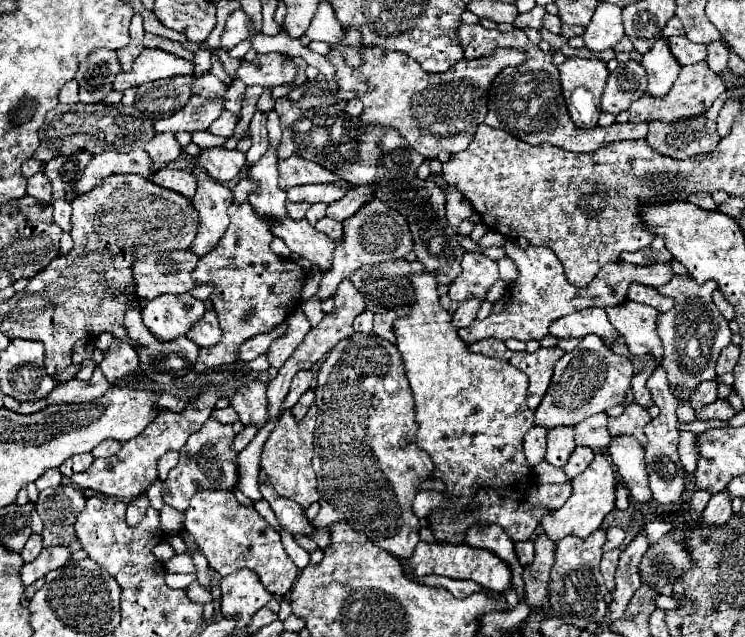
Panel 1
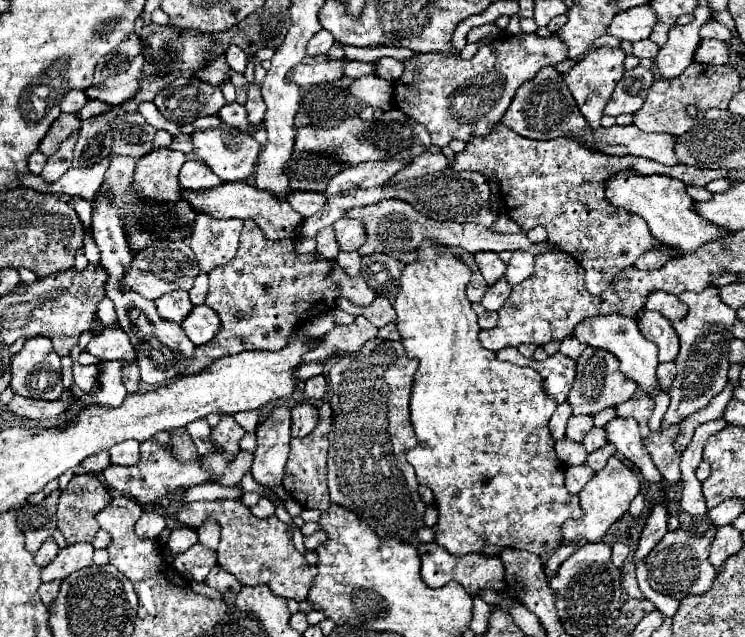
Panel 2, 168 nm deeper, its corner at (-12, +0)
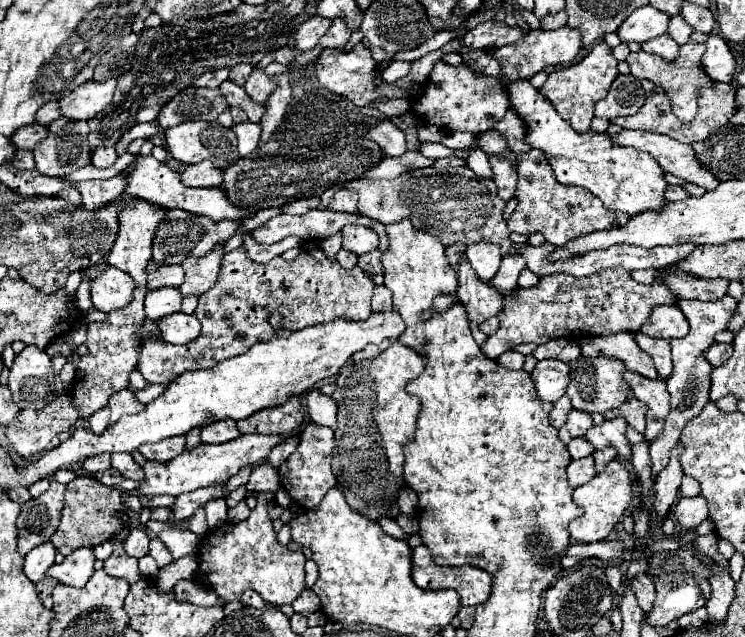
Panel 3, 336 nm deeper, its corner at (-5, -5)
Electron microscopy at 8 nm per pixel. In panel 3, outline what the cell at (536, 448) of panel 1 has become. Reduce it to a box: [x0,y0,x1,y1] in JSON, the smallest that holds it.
[549,396,571,428]

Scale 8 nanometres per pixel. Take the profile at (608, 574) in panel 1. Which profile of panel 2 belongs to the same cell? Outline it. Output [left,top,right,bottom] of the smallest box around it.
[622,559,644,599]

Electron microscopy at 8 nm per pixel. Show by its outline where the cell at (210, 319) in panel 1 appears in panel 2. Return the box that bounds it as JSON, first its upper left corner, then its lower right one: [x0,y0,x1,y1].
[182,305,220,345]

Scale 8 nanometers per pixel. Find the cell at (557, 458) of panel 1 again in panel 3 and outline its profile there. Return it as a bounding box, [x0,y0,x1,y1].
[565,410,593,438]

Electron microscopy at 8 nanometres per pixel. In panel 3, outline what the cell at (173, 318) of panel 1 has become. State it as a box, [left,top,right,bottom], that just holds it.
[145,288,183,322]

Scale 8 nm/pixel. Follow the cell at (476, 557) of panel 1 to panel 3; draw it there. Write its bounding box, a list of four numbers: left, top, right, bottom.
[413,544,493,606]

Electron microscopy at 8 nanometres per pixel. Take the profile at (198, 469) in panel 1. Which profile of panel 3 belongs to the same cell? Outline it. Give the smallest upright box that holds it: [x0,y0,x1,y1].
[201,418,241,444]

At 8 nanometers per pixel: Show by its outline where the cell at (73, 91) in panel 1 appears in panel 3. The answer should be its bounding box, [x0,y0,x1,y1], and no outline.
[37,102,61,124]

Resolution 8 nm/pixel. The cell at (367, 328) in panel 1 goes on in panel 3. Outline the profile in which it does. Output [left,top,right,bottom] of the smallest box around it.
[371,286,391,312]

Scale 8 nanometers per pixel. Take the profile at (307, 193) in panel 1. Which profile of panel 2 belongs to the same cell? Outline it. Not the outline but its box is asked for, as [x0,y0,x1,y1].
[324,161,410,197]

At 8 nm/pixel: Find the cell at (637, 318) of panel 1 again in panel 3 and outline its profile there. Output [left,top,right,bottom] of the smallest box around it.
[635,330,673,378]

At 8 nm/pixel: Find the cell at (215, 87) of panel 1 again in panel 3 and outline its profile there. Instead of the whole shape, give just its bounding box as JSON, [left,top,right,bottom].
[231,122,261,158]

